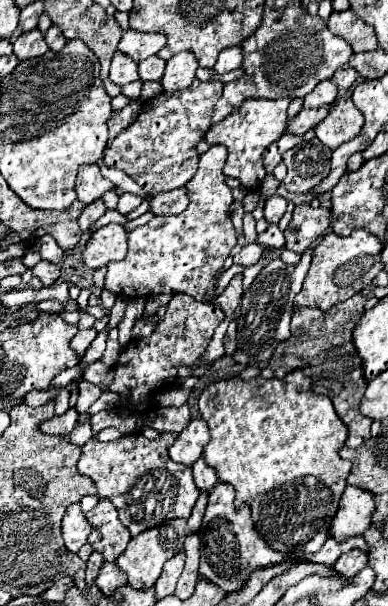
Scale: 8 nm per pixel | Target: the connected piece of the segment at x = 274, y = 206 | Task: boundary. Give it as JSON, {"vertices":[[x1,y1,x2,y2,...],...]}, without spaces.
{"vertices":[[273,195,273,197,269,197,267,199,267,203,265,203,265,219,269,221,269,223,279,223,279,219,283,217,283,213,285,213,285,209,287,209,287,199,283,199,281,195]]}

